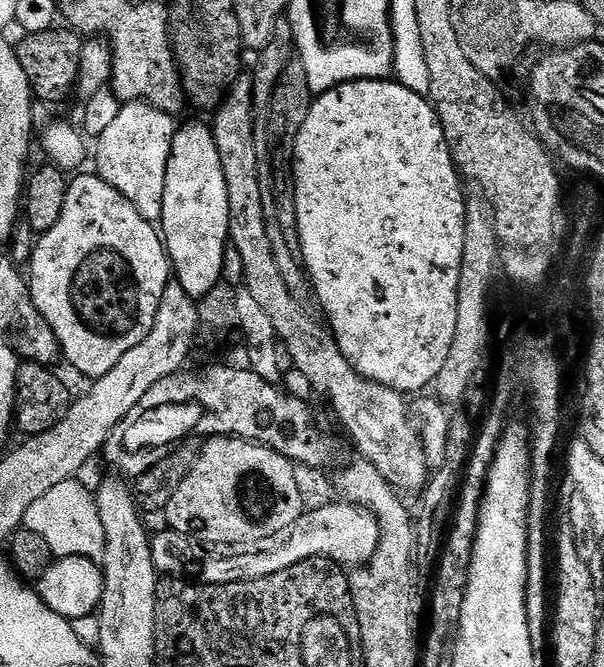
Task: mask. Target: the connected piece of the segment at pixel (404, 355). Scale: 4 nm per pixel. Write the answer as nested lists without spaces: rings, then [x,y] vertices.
[[[385,78],[382,80],[351,80],[345,84],[338,84],[329,92],[319,93],[313,99],[310,106],[310,114],[306,114],[306,122],[302,122],[302,130],[296,139],[296,149],[292,151],[292,175],[296,181],[296,201],[298,202],[298,234],[302,242],[302,264],[308,273],[311,291],[316,292],[316,300],[320,303],[322,311],[328,315],[327,323],[330,325],[330,335],[338,342],[338,346],[342,350],[342,354],[350,362],[350,366],[354,370],[358,370],[358,374],[362,374],[368,380],[378,382],[382,386],[386,386],[390,390],[401,394],[420,394],[425,391],[427,386],[435,385],[438,374],[442,370],[442,366],[446,366],[446,358],[450,354],[450,348],[456,337],[456,327],[458,326],[458,274],[462,270],[462,246],[464,245],[464,235],[466,234],[466,218],[468,217],[468,204],[464,200],[464,192],[460,189],[462,185],[462,177],[456,167],[456,163],[452,161],[452,152],[448,149],[448,143],[444,137],[442,130],[442,122],[438,118],[436,109],[425,97],[414,94],[414,90],[410,90],[406,86],[402,86],[395,79]]]

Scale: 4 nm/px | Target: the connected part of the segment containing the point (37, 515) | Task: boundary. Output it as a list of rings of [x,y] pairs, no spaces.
[[[73,478],[54,486],[50,494],[42,494],[42,498],[26,510],[23,527],[39,534],[50,546],[53,557],[89,556],[99,561],[106,550],[106,534],[102,530],[102,518],[98,514],[93,489],[80,482]]]

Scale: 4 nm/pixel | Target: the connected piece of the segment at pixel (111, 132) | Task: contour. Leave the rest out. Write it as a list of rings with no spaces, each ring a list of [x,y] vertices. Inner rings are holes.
[[[143,100],[125,103],[114,122],[95,141],[95,171],[114,190],[126,197],[142,218],[156,222],[162,214],[162,202],[166,190],[166,166],[170,158],[170,146],[178,124],[169,113],[159,112],[155,106]]]

